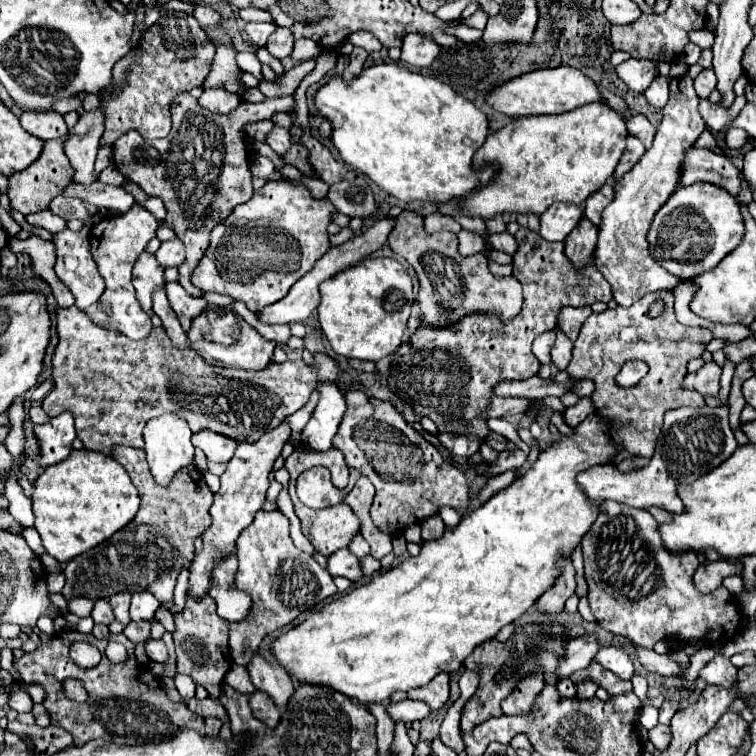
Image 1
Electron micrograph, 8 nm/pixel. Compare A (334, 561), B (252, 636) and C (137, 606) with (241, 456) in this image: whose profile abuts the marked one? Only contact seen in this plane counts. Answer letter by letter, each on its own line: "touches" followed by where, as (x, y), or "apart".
A: apart
B: touches (244, 528)
C: apart

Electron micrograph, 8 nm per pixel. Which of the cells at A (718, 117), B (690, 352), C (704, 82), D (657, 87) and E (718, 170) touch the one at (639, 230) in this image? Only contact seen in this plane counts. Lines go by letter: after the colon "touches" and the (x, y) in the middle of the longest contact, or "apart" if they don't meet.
A: touches (700, 113)
B: touches (643, 296)
C: touches (695, 90)
D: touches (668, 97)
E: touches (681, 164)

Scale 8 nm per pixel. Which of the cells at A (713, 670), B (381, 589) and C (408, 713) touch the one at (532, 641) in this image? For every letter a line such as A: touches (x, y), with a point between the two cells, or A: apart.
A: apart
B: touches (475, 648)
C: apart

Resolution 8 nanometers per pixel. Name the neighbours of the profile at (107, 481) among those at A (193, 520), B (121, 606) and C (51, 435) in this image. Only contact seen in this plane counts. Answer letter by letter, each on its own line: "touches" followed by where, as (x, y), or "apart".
A: touches (127, 522)
B: apart
C: touches (60, 461)

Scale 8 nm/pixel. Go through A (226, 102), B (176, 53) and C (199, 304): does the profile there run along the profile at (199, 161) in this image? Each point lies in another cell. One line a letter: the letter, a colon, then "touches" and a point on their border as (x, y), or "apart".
A: touches (217, 113)
B: touches (154, 138)
C: touches (186, 290)

